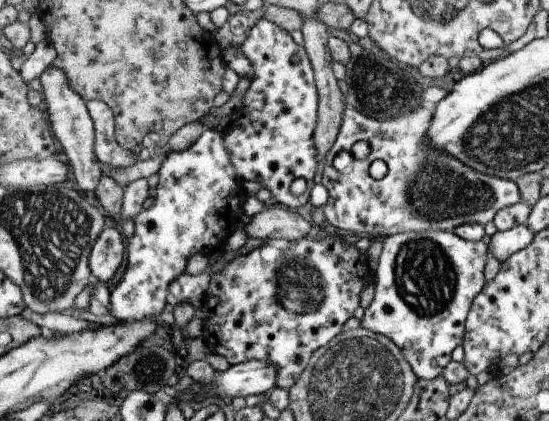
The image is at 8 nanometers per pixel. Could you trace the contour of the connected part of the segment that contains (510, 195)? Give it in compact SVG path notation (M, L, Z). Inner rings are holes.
M419 105L409 113L405 112L397 118L380 121L369 118L368 115L361 114L360 110L348 106L344 114L344 124L340 130L340 136L325 158L321 183L329 190L329 199L322 209L328 224L353 232L369 234L374 240L391 237L403 231L449 232L456 226L465 223L484 225L486 222L491 222L498 210L520 201L520 194L514 181L480 173L465 166L457 159L449 158L430 147L424 140L424 134L431 115L431 109ZM359 140L364 140L369 145L370 152L367 158L364 160L353 158L345 169L337 170L333 166L335 156L343 150L349 152L353 148L353 144ZM373 160L383 160L386 164L387 171L379 180L371 178L367 173L367 168Z

